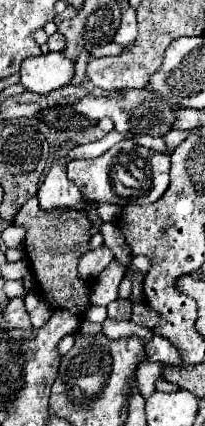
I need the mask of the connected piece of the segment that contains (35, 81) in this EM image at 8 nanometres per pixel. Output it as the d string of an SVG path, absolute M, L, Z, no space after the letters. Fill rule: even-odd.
M45 53L39 57L27 57L21 63L21 85L31 93L51 93L63 85L69 85L75 73L73 61L63 53Z

